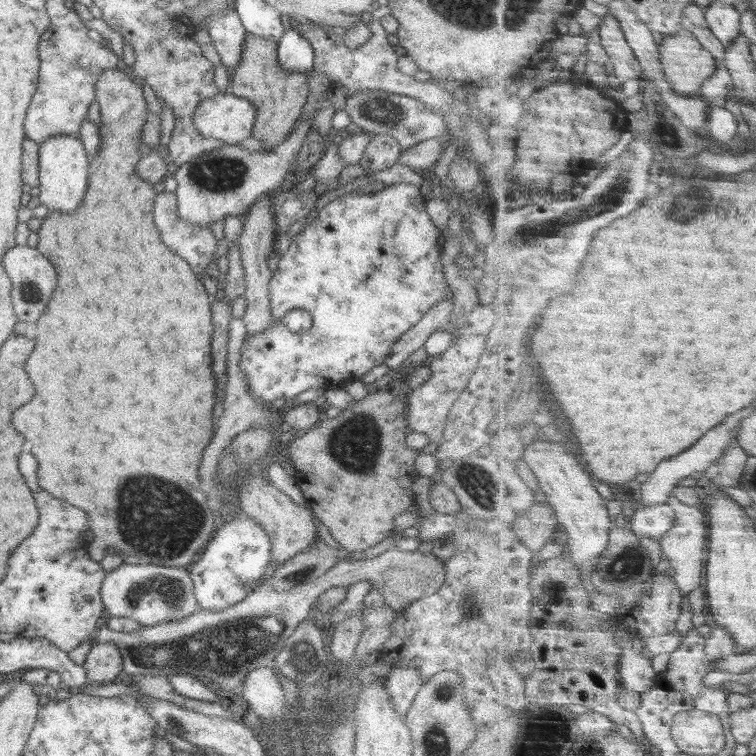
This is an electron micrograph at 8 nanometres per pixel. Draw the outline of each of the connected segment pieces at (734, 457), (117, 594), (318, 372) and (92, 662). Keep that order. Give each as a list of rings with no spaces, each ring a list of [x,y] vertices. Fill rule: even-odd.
[[[732,446],[719,460],[720,470],[713,477],[716,486],[738,487],[742,475],[746,472],[750,454],[740,446]]]
[[[123,562],[105,574],[100,593],[105,616],[125,618],[131,627],[140,624],[144,628],[184,620],[202,610],[187,568]]]
[[[394,184],[386,186],[379,193],[358,194],[357,192],[344,193],[335,200],[331,197],[318,212],[317,217],[312,219],[308,225],[303,226],[299,233],[294,234],[290,248],[280,257],[274,257],[272,261],[272,276],[269,282],[269,301],[271,313],[275,325],[267,331],[246,335],[241,348],[239,367],[245,376],[250,395],[262,399],[265,405],[279,406],[282,402],[292,400],[301,392],[312,389],[325,388],[331,391],[340,385],[350,383],[353,379],[360,379],[364,374],[370,372],[374,366],[380,366],[391,353],[393,344],[408,330],[411,329],[423,316],[438,304],[443,298],[448,297],[453,301],[453,294],[443,273],[441,256],[445,248],[445,242],[441,231],[434,226],[432,219],[427,213],[425,198],[420,194],[420,188],[412,184]],[[295,308],[303,308],[312,316],[312,326],[304,333],[292,334],[283,325],[284,316]]]
[[[92,641],[92,649],[83,664],[90,685],[108,684],[123,670],[123,660],[114,642],[98,644]]]

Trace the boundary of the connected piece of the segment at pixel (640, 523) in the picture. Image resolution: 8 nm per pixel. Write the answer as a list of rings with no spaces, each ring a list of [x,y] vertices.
[[[669,502],[661,505],[640,505],[629,527],[641,539],[646,536],[660,539],[674,528],[676,521],[677,512]]]

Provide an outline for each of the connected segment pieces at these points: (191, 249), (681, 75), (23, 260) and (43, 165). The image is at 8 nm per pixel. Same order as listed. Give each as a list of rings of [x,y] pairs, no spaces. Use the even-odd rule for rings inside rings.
[[[164,190],[162,193],[157,193],[156,204],[154,204],[154,220],[156,220],[156,228],[162,234],[164,244],[178,256],[184,256],[184,260],[194,268],[196,276],[207,280],[206,270],[208,270],[210,262],[214,260],[214,251],[217,248],[217,240],[211,229],[207,226],[186,224],[181,219],[177,209],[177,194],[174,191]]]
[[[684,30],[674,35],[662,37],[660,45],[661,59],[665,64],[667,79],[676,92],[694,96],[704,88],[706,80],[712,78],[720,66],[717,58],[710,49],[707,49],[702,41],[692,31]]]
[[[16,245],[10,248],[2,257],[3,267],[12,283],[11,297],[14,312],[22,322],[36,322],[42,316],[54,288],[56,288],[56,272],[52,264],[28,245]]]
[[[52,136],[39,145],[39,202],[50,211],[74,212],[83,201],[88,186],[89,153],[74,136]]]

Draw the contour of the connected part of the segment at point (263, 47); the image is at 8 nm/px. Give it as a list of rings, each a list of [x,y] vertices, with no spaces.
[[[248,33],[243,40],[243,49],[237,67],[230,74],[231,92],[237,97],[248,100],[254,105],[256,119],[252,130],[253,140],[258,140],[262,151],[273,150],[290,135],[295,121],[301,116],[303,106],[307,103],[309,84],[307,74],[289,73],[279,67],[277,43],[267,38]]]

